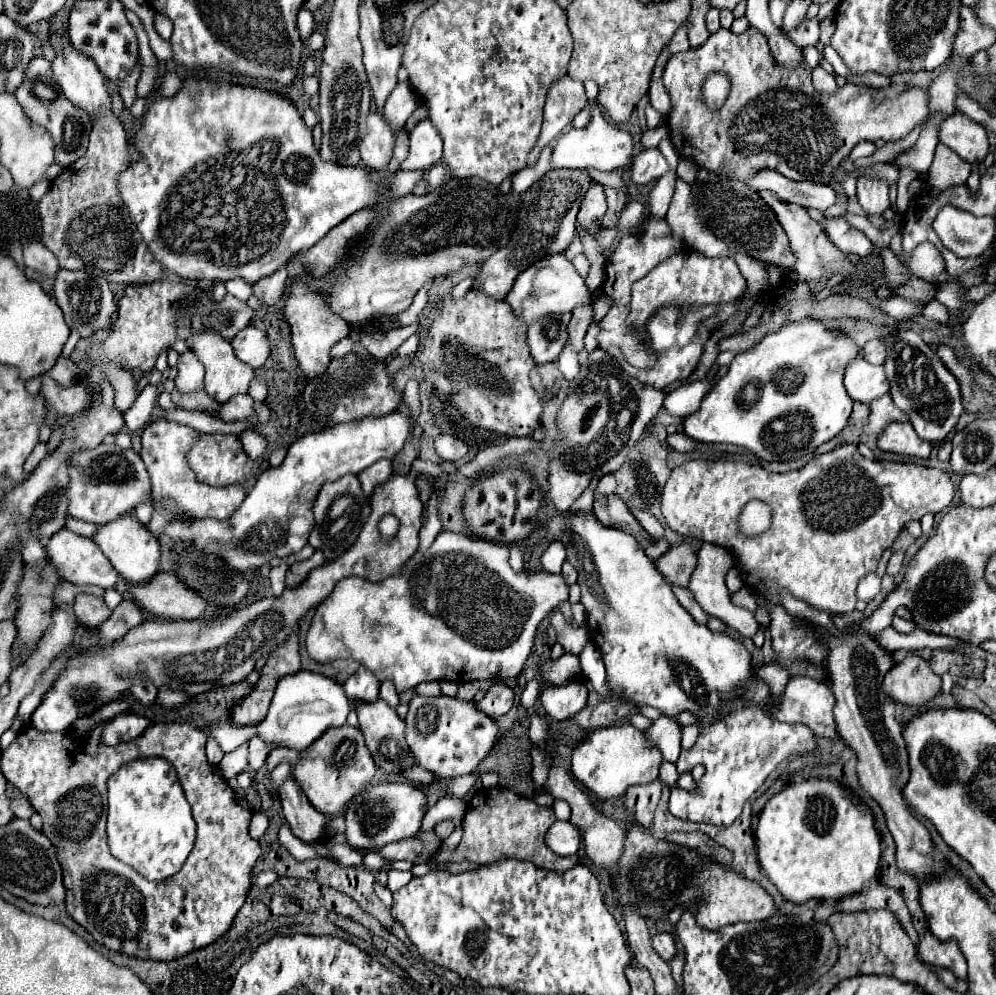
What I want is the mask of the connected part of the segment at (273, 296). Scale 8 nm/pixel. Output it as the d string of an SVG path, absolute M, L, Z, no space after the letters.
M280 267L274 275L264 277L260 283L252 287L254 297L258 297L264 305L276 305L286 293L286 279L288 279L288 271L286 267Z

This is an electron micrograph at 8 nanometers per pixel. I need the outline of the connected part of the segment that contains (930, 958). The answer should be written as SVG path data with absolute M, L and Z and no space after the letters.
M930 931L920 939L918 945L918 957L934 967L946 967L952 969L960 979L966 977L968 965L966 965L966 957L962 955L958 943L954 939L950 941L940 941L936 935L932 935Z

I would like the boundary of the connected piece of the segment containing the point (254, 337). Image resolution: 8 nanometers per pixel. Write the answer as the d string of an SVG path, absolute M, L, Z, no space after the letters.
M248 325L246 329L242 329L232 339L232 347L234 347L236 357L244 361L246 365L250 365L252 369L260 369L270 355L268 335L254 325Z

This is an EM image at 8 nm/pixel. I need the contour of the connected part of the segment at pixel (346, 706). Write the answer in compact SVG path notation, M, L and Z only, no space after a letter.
M300 669L292 673L278 683L274 696L268 709L268 717L264 717L262 723L245 727L225 725L212 725L204 729L205 733L212 735L224 753L234 751L241 744L254 735L264 737L272 749L280 747L282 743L292 749L304 751L310 747L326 729L330 727L342 727L346 723L346 717L350 713L352 705L338 681L332 677L326 677L322 673L314 673Z

